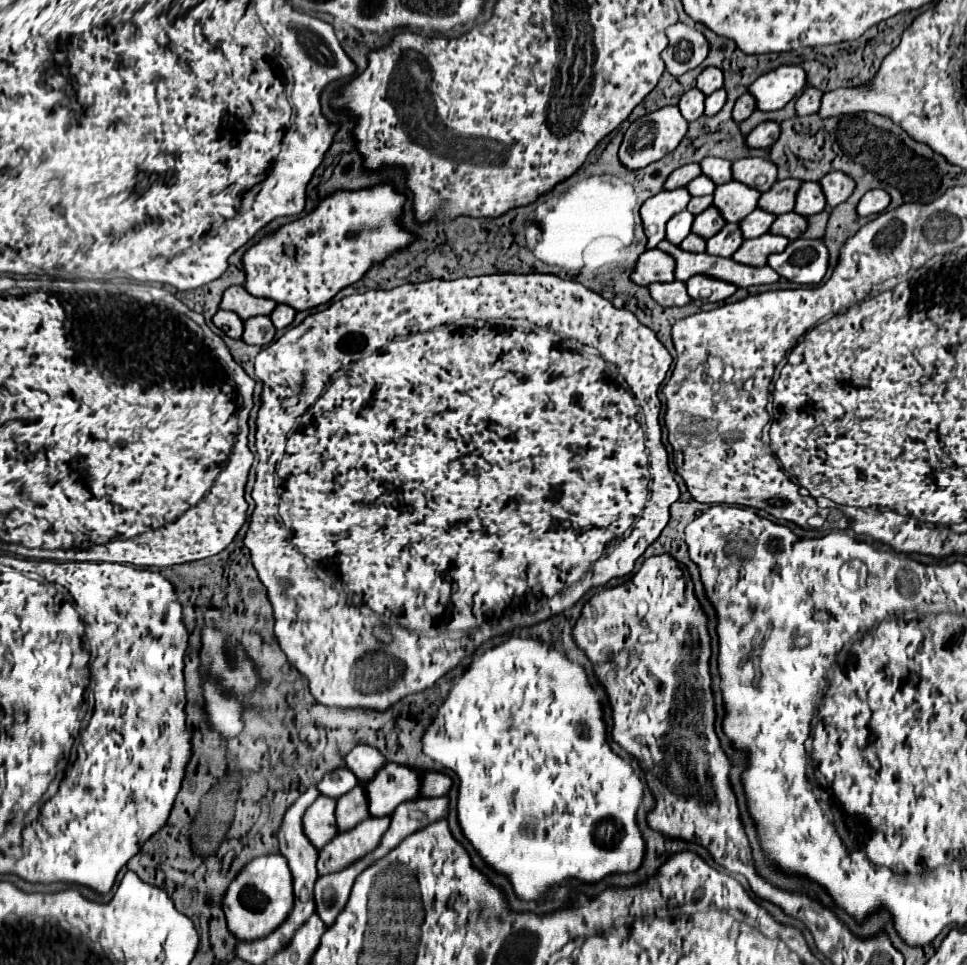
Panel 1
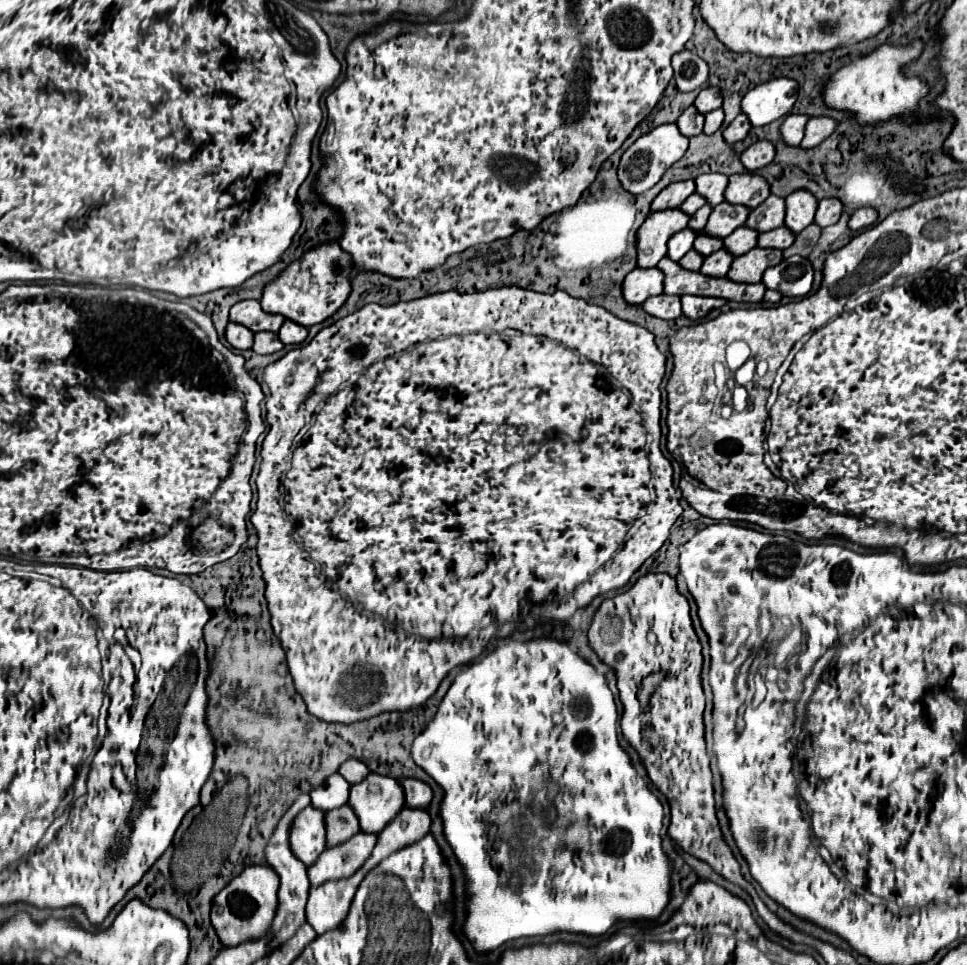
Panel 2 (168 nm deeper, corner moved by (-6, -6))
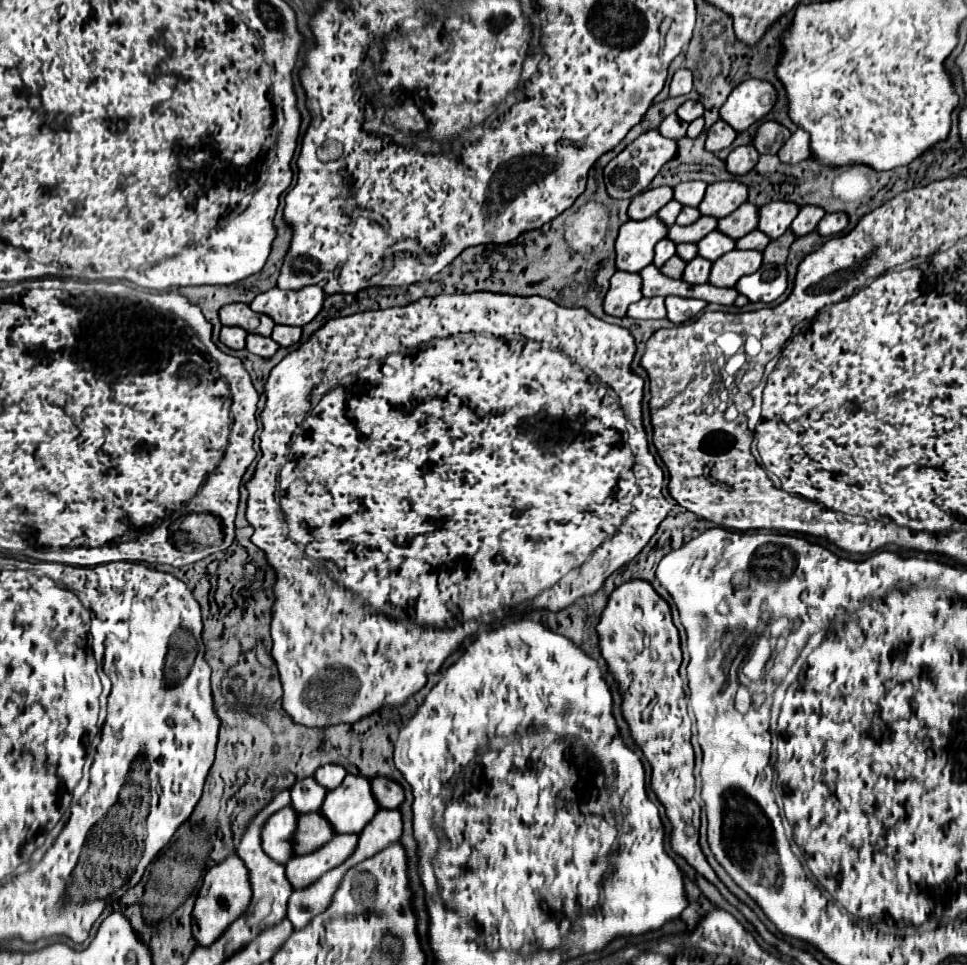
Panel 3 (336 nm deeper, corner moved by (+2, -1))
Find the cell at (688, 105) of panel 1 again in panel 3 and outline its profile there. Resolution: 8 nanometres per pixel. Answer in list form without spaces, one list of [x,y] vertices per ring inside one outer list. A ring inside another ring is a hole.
[[[673,113],[673,115],[669,115],[669,117],[659,125],[659,131],[661,131],[663,137],[669,137],[669,139],[677,139],[677,141],[679,141],[681,137],[685,137],[687,127],[689,127],[689,123],[679,121],[677,115]]]

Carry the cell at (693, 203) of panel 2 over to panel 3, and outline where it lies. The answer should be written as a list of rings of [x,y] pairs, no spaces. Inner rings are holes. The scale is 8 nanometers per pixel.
[[[671,201],[671,203],[667,203],[667,205],[663,207],[663,211],[657,213],[657,219],[659,219],[661,223],[667,223],[667,227],[671,227],[671,225],[675,223],[679,211],[681,211],[681,205],[679,205],[677,201]]]

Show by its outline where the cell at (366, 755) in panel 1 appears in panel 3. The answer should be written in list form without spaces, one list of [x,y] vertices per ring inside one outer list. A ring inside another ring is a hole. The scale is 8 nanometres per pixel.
[[[323,765],[321,769],[317,769],[317,771],[313,773],[313,777],[315,777],[315,781],[317,781],[321,787],[325,787],[325,789],[335,789],[335,787],[339,787],[339,783],[341,783],[343,777],[345,777],[345,769],[339,767],[339,765]]]

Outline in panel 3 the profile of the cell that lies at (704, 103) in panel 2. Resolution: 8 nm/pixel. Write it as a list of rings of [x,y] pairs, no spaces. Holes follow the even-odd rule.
[[[685,101],[679,109],[677,109],[677,117],[685,123],[691,123],[695,121],[697,117],[703,115],[703,105],[697,103],[697,101]]]

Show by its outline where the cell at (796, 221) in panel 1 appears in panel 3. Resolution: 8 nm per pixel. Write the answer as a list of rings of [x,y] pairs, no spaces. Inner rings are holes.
[[[755,229],[755,231],[747,233],[745,237],[741,237],[739,241],[735,241],[735,247],[737,247],[737,249],[755,249],[755,251],[763,251],[769,241],[771,241],[771,239],[769,239],[767,235],[763,235],[761,231]]]

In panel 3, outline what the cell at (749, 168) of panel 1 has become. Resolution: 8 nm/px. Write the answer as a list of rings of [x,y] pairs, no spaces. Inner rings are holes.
[[[719,181],[707,187],[703,201],[699,203],[701,215],[711,215],[715,219],[731,215],[741,203],[747,201],[747,187],[737,181]]]

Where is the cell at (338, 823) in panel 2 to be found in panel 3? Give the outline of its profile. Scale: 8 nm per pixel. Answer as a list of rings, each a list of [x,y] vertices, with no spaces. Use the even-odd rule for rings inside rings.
[[[321,813],[299,815],[299,827],[295,829],[295,855],[307,855],[323,847],[333,837],[333,829]]]

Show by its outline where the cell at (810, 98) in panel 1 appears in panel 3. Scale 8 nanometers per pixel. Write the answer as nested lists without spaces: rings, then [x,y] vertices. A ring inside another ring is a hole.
[[[765,121],[765,123],[757,129],[751,145],[753,145],[761,155],[775,155],[775,153],[779,151],[779,147],[781,147],[789,137],[791,137],[791,133],[789,133],[783,125],[775,123],[775,121]]]

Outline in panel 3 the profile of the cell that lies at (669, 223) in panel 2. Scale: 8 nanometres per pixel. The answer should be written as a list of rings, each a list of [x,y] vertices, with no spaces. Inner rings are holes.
[[[657,219],[627,221],[615,241],[615,265],[619,271],[639,273],[653,261],[653,247],[667,235],[667,227]]]

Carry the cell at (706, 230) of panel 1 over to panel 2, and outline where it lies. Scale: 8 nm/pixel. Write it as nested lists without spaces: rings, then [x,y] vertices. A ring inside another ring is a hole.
[[[703,232],[695,238],[695,244],[693,248],[703,254],[703,256],[709,256],[711,252],[719,250],[723,246],[723,238],[717,238],[717,236],[703,236]]]

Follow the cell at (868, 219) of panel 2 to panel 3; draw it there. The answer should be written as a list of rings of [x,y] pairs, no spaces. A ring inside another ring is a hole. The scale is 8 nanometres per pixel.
[[[829,213],[825,215],[819,225],[817,225],[817,233],[821,237],[831,237],[831,235],[837,235],[841,233],[845,227],[847,227],[847,215],[845,213]]]

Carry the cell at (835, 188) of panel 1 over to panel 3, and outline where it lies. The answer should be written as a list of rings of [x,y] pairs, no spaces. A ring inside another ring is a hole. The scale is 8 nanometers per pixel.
[[[807,205],[807,207],[799,209],[799,215],[793,219],[793,223],[791,223],[789,229],[793,231],[795,237],[803,237],[803,235],[815,231],[815,227],[821,221],[823,215],[825,215],[825,211],[821,207],[809,207]]]

